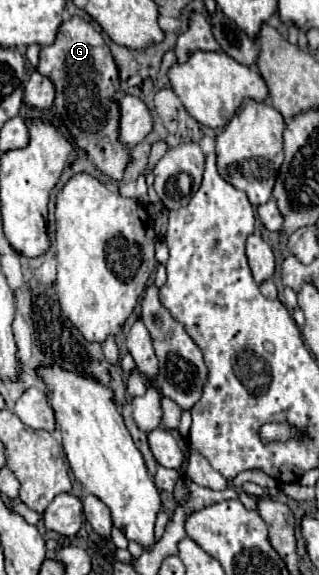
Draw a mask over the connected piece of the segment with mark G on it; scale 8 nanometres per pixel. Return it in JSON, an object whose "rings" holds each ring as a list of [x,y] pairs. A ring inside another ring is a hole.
{"rings":[[[70,17],[60,25],[56,41],[40,49],[38,71],[50,77],[56,87],[52,113],[68,127],[90,161],[108,177],[120,181],[128,151],[118,141],[118,103],[112,101],[118,91],[118,69],[102,35],[82,17]]]}

